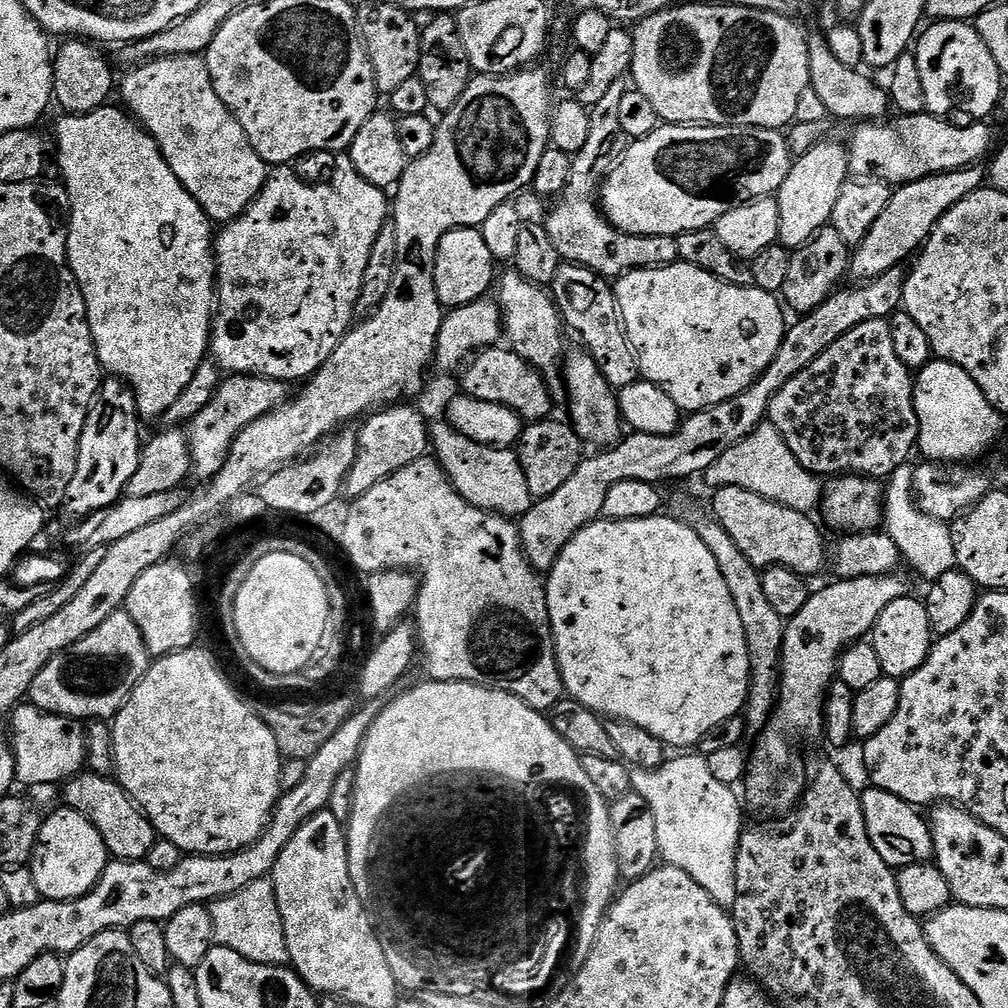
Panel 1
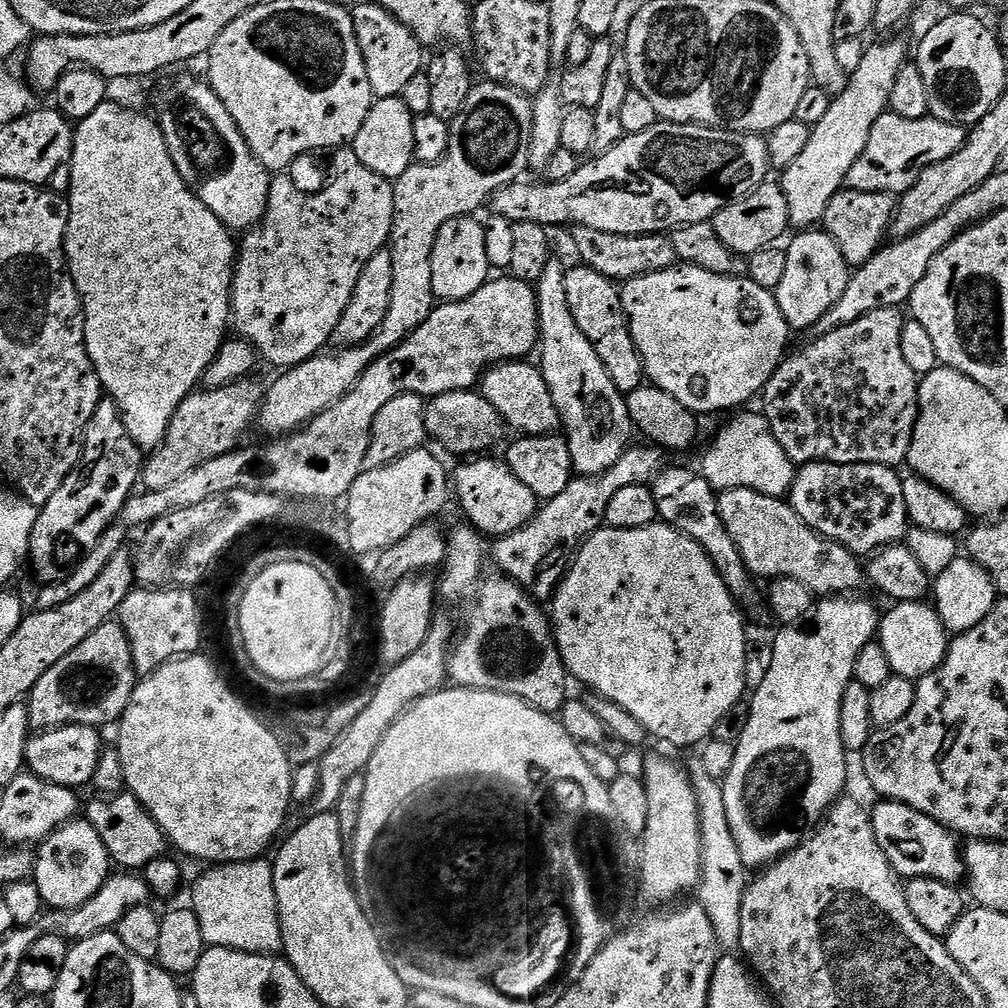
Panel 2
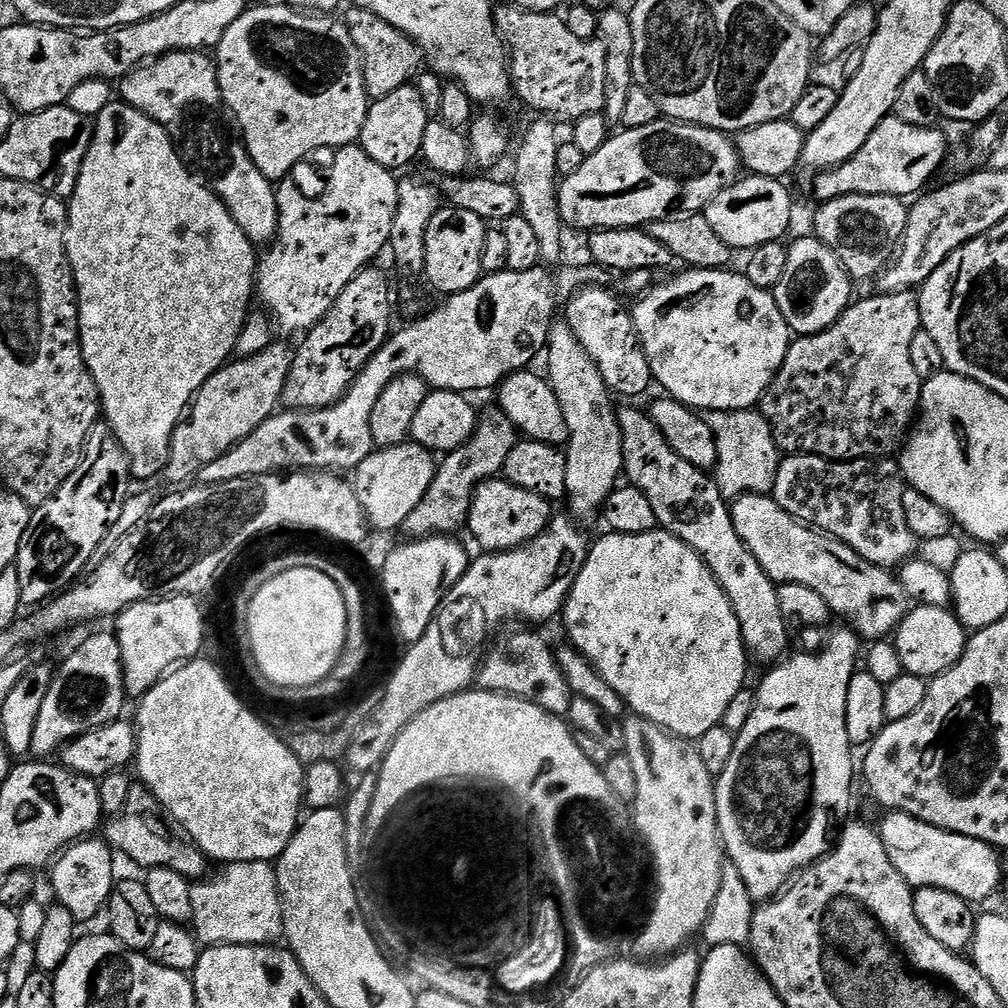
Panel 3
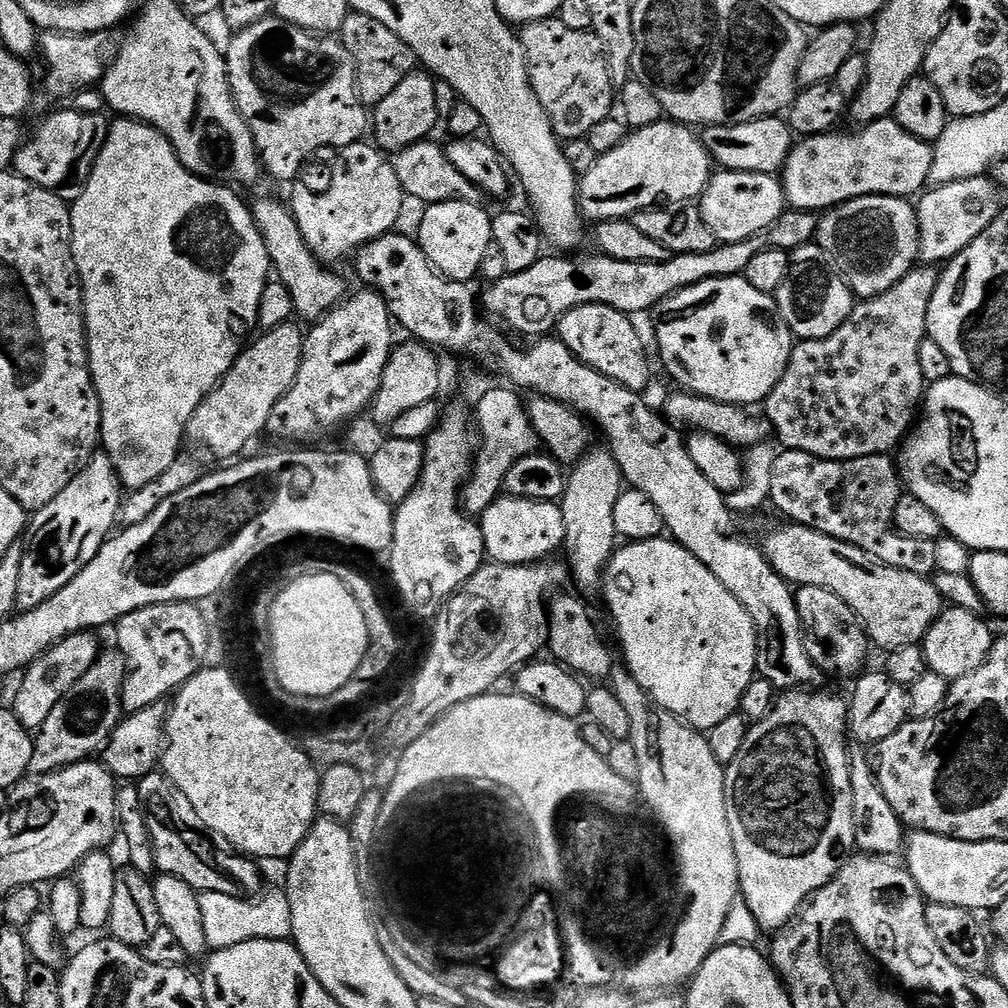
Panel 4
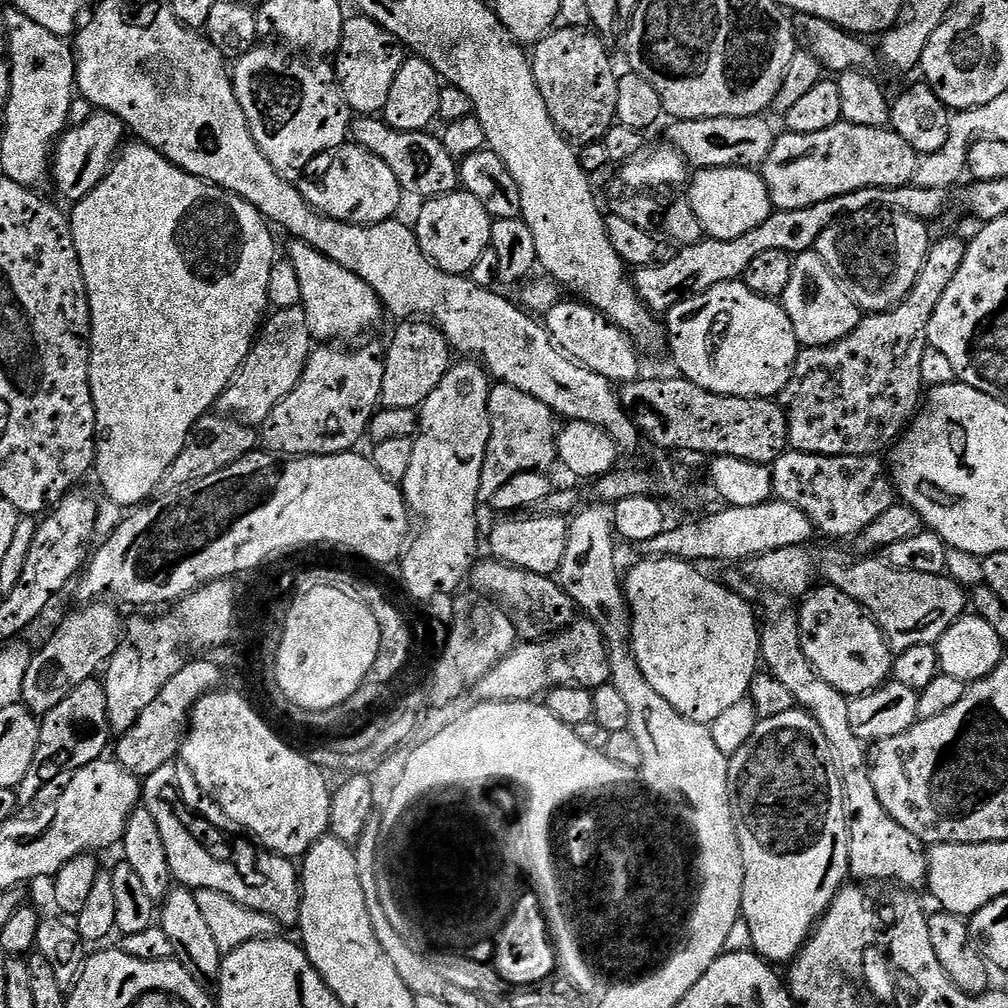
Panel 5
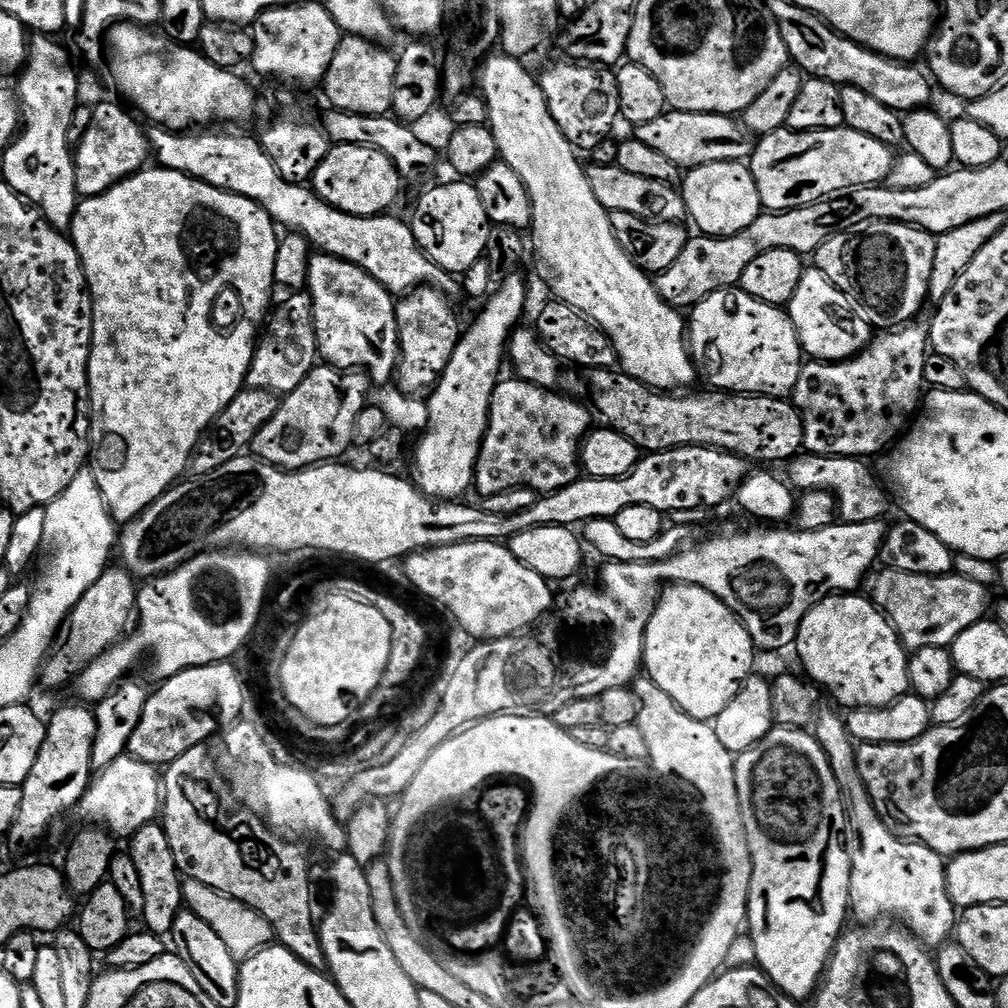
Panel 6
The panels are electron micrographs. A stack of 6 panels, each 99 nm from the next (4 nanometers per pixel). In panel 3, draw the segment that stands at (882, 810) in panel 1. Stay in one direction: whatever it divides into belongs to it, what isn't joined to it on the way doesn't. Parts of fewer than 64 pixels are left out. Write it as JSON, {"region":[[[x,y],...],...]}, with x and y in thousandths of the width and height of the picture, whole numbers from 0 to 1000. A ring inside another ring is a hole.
{"region":[[[882,805],[871,824],[883,855],[899,876],[911,881],[934,881],[961,895],[980,893],[992,881],[993,846],[983,837],[923,819],[898,806]]]}

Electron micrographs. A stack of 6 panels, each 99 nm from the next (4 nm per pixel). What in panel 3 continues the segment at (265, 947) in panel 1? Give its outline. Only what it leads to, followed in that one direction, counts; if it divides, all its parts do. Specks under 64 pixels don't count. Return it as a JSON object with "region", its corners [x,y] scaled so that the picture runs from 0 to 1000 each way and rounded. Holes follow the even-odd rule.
{"region":[[[257,853],[224,857],[217,863],[215,869],[195,872],[188,883],[188,917],[199,938],[269,938],[277,934],[282,927],[282,900],[278,897],[273,860],[267,854]]]}

